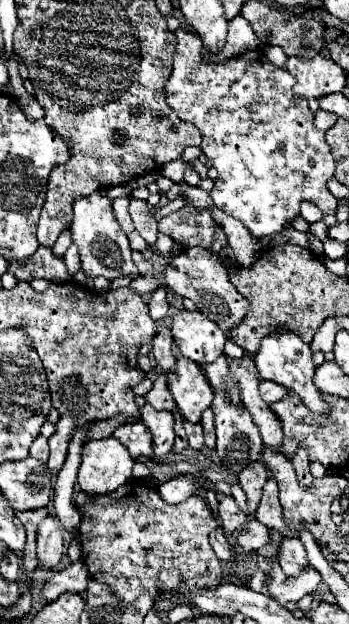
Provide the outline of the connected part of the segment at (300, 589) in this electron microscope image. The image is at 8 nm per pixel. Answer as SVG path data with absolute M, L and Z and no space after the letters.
M278 555L274 556L274 560L268 590L272 598L276 598L280 604L292 606L292 602L298 602L306 594L316 592L316 588L322 584L322 576L318 570L304 568L298 576L286 576L280 568Z

